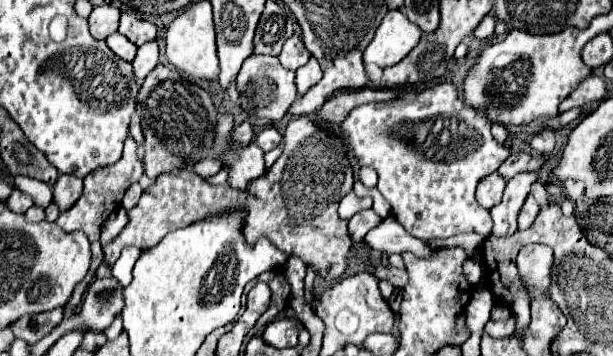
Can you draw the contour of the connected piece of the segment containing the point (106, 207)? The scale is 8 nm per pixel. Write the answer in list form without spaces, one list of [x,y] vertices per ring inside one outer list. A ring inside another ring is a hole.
[[[129,136],[129,138],[125,140],[125,148],[123,148],[121,160],[119,160],[117,164],[111,164],[111,168],[97,168],[95,172],[91,172],[91,176],[87,176],[87,178],[83,180],[83,182],[85,182],[83,196],[81,196],[67,212],[61,212],[59,218],[57,218],[57,224],[59,224],[65,232],[83,230],[83,232],[87,234],[89,242],[91,242],[91,252],[93,252],[93,260],[91,260],[89,274],[85,276],[83,282],[77,284],[73,296],[69,298],[69,302],[67,302],[67,306],[65,306],[65,318],[71,318],[71,316],[75,314],[75,308],[79,306],[79,302],[81,302],[81,298],[83,298],[87,286],[89,286],[89,284],[93,282],[93,278],[95,278],[97,266],[103,262],[103,256],[105,256],[105,254],[103,254],[103,248],[101,248],[101,244],[99,244],[99,232],[101,232],[103,222],[105,222],[107,216],[121,204],[121,198],[123,198],[125,190],[127,190],[133,182],[139,182],[141,176],[143,176],[143,164],[141,164],[141,160],[137,158],[135,148],[137,148],[137,146],[135,146],[135,140]]]

